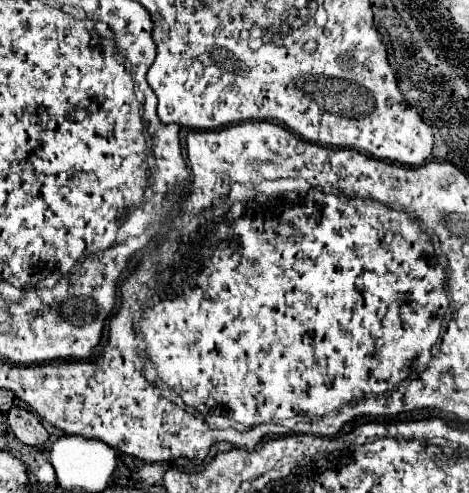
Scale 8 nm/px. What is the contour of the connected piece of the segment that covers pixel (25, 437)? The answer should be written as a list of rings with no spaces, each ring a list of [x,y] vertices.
[[[11,407],[9,413],[7,413],[7,421],[9,421],[9,427],[13,429],[13,433],[17,435],[17,439],[25,445],[41,445],[49,437],[47,429],[27,409]]]

